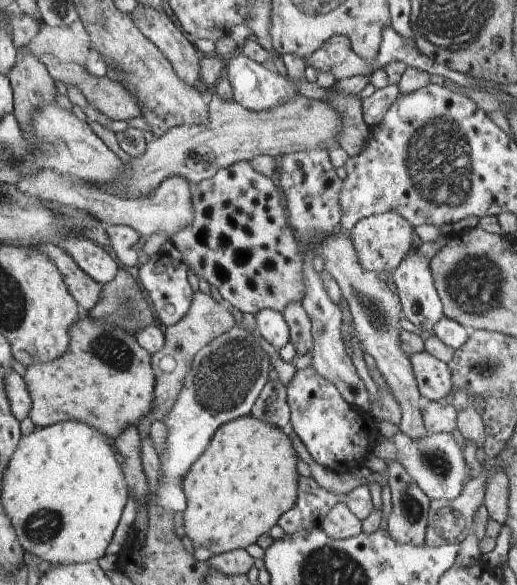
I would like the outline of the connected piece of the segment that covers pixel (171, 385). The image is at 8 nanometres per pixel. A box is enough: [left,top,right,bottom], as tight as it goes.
[137,291,236,439]

